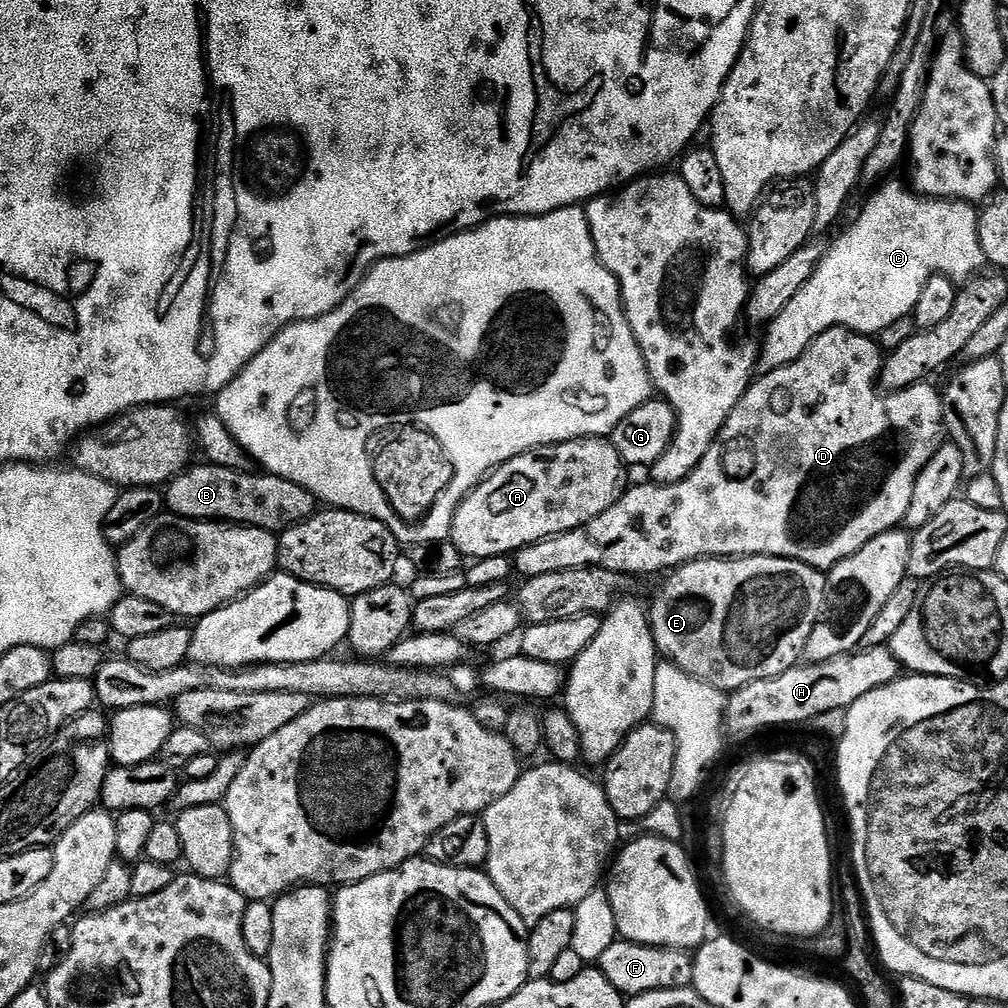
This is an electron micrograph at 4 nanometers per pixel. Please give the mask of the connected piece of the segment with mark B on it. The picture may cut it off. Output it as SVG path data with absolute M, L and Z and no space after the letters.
M200 462L175 476L166 485L166 508L171 515L181 516L184 520L214 520L229 524L243 524L249 528L265 528L277 534L292 524L300 524L317 511L318 501L302 486L294 482L286 482L286 478L259 474L247 476L249 473L234 468L223 468L217 464Z

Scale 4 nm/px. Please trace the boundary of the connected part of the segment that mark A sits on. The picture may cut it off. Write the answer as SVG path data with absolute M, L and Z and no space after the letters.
M583 436L523 452L521 456L510 458L510 462L500 465L496 471L489 472L483 482L461 502L452 523L452 544L458 546L465 558L475 562L491 556L515 554L534 542L574 530L598 518L598 514L606 514L614 502L624 497L630 484L627 471L629 469L611 439L603 436Z

